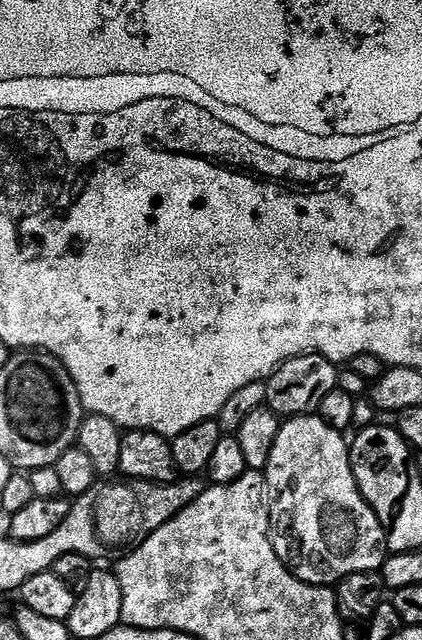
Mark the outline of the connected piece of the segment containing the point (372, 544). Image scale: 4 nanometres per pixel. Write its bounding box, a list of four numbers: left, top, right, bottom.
[271,416,390,588]

